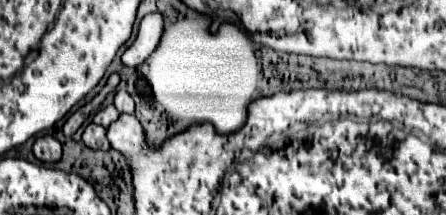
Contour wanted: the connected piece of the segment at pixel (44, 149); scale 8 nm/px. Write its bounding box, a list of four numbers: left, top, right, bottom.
[34,136,62,162]

